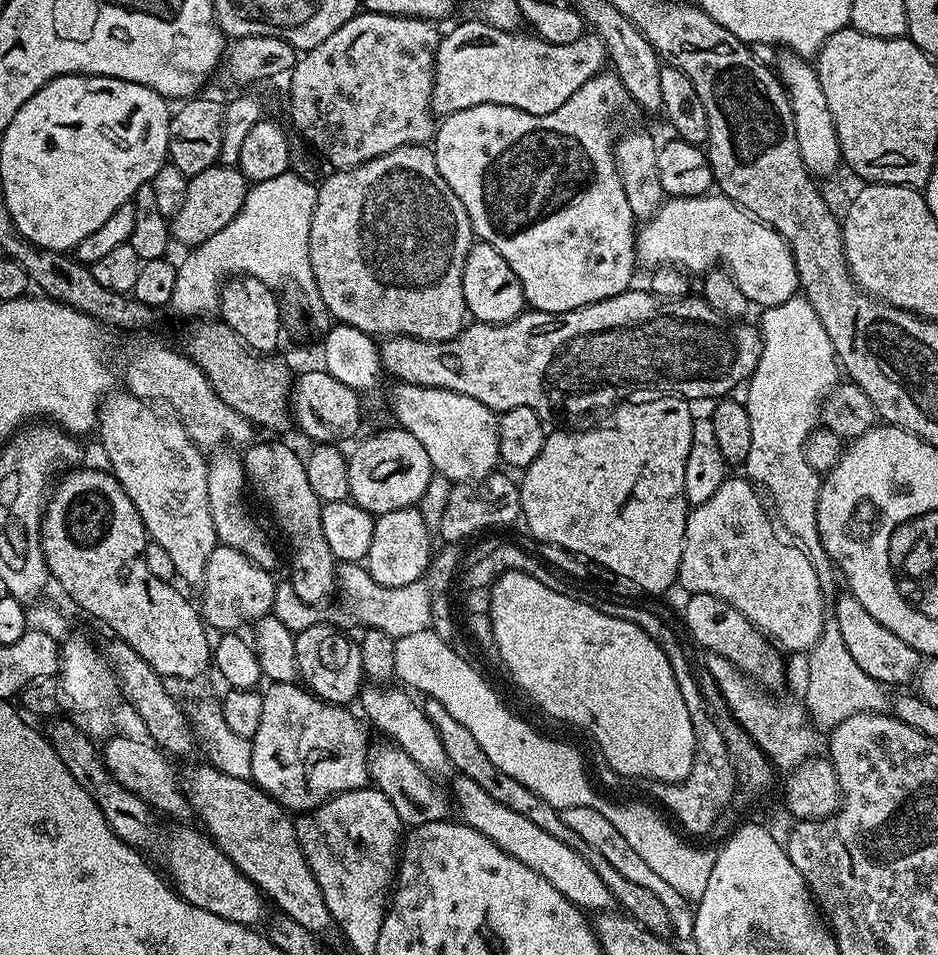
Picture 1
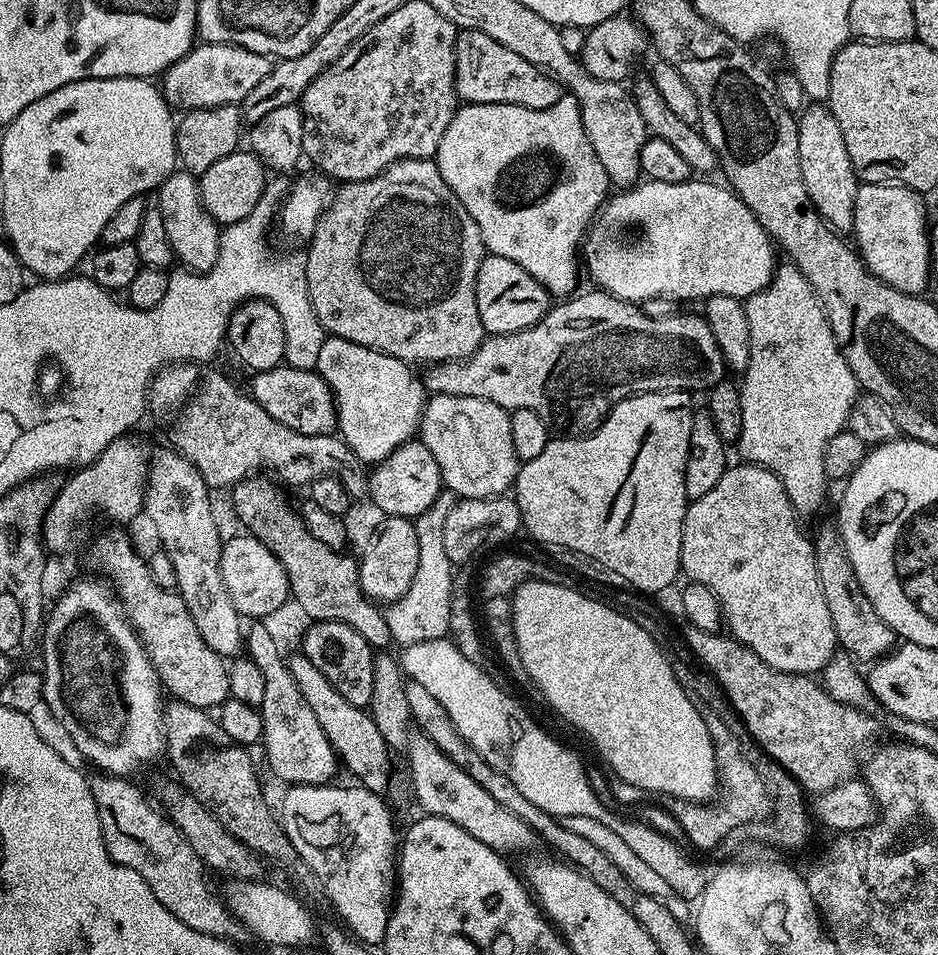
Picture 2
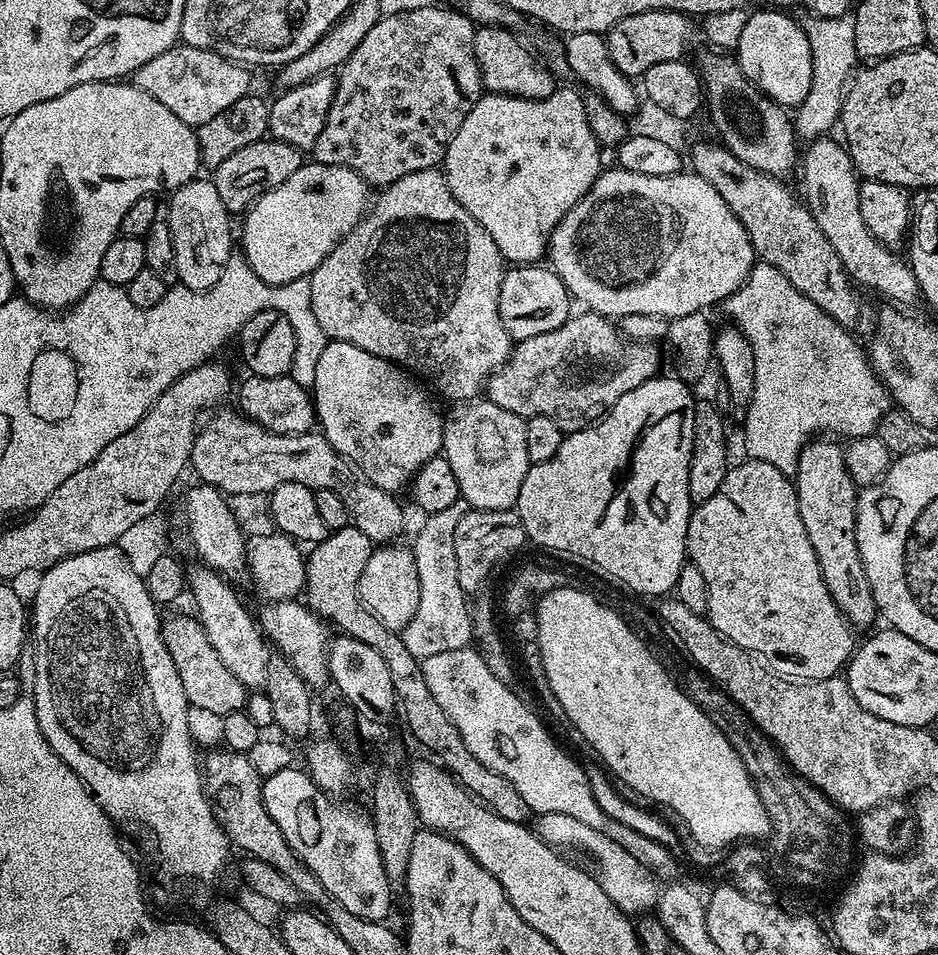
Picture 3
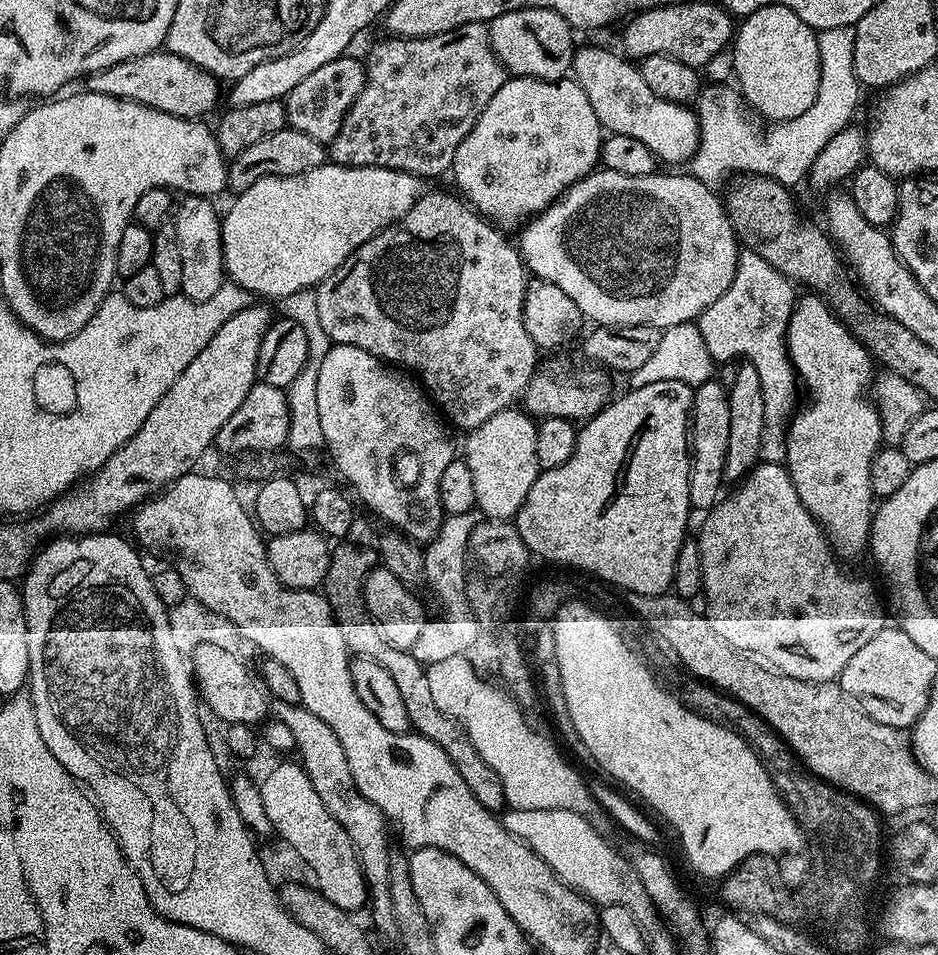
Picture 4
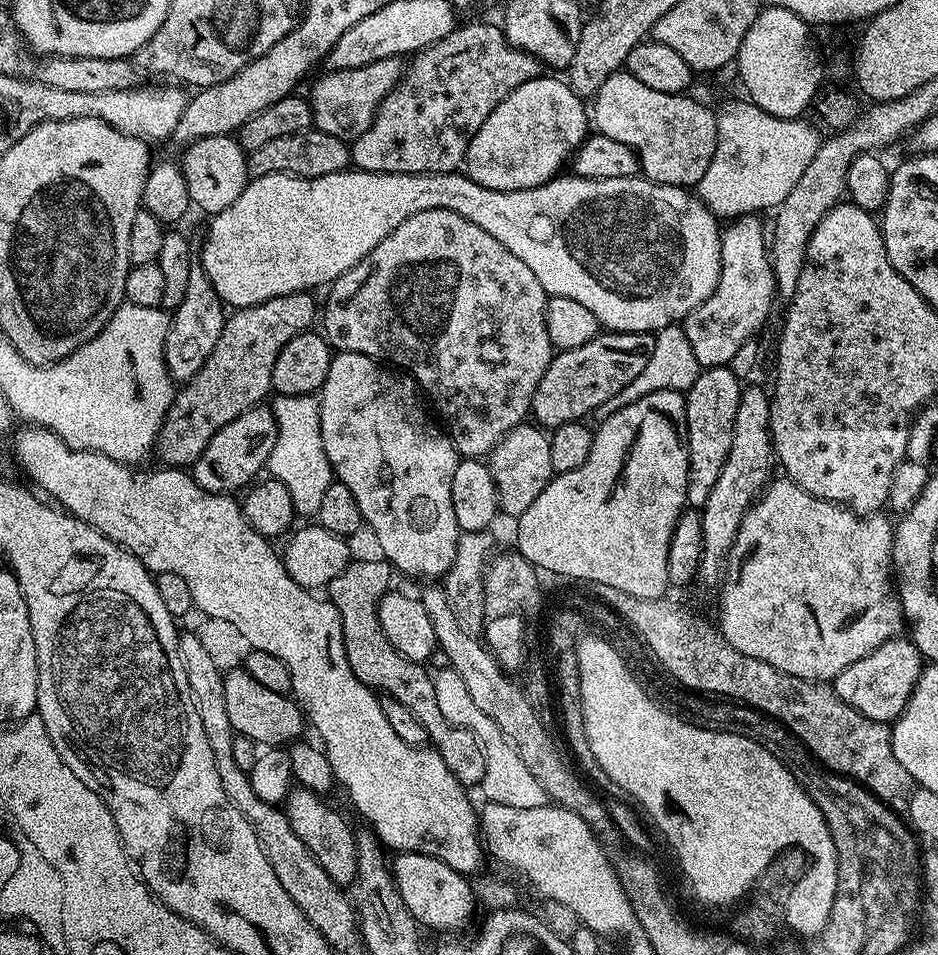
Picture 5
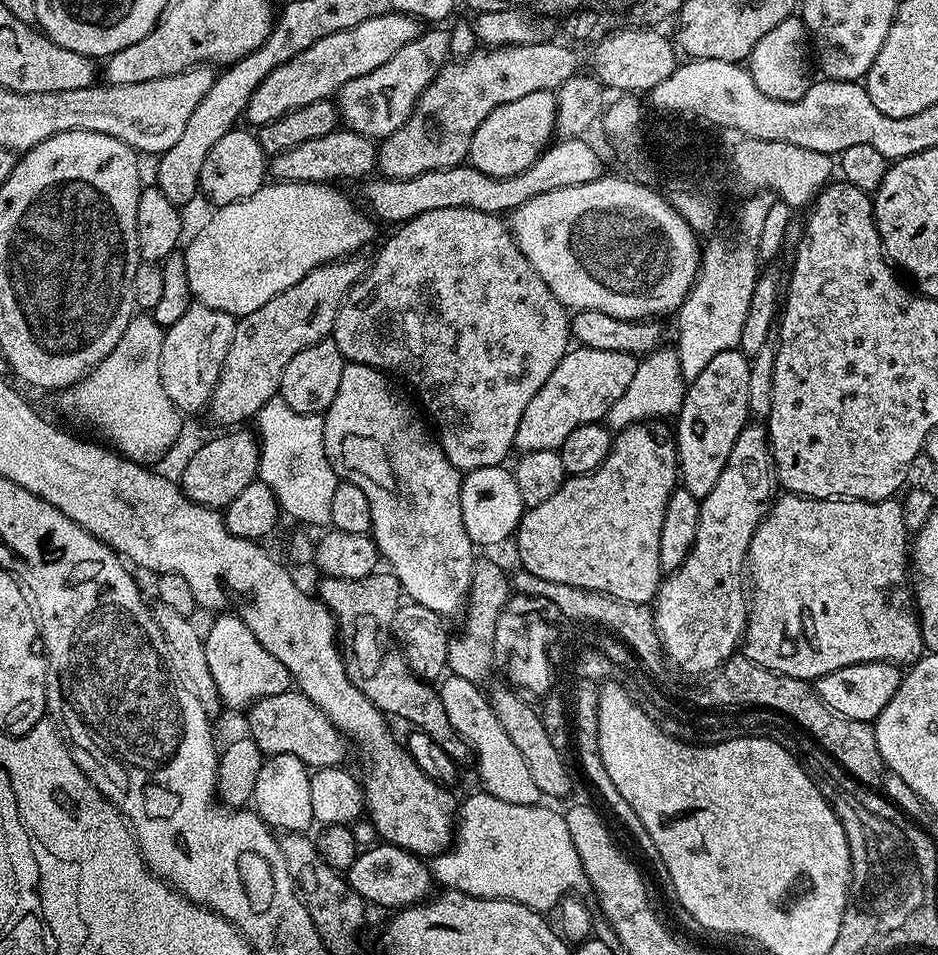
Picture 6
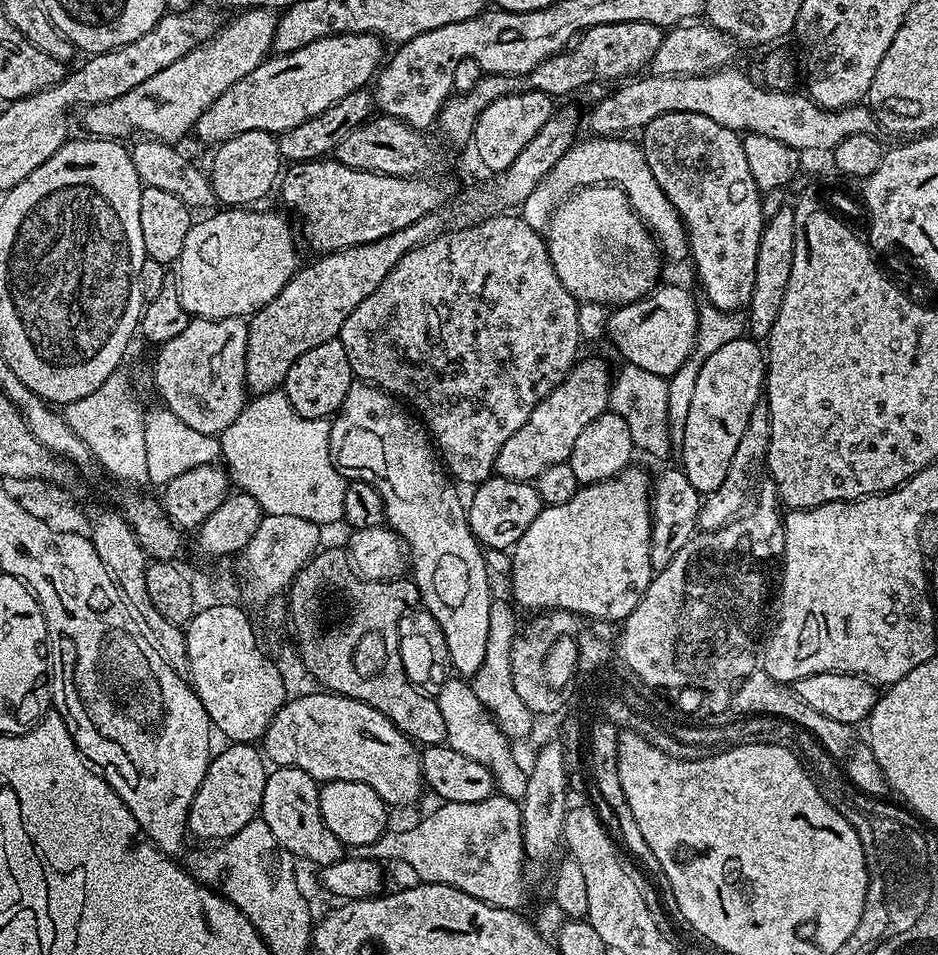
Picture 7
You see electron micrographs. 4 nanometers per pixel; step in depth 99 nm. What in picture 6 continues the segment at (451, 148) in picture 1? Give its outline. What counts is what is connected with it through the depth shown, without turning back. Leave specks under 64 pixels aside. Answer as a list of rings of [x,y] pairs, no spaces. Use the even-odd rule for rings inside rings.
[[[556,92],[526,94],[526,98],[517,98],[515,102],[506,102],[506,106],[498,106],[498,110],[489,114],[486,122],[474,130],[468,151],[471,167],[491,176],[513,176],[529,168],[553,143],[556,132],[556,95]]]

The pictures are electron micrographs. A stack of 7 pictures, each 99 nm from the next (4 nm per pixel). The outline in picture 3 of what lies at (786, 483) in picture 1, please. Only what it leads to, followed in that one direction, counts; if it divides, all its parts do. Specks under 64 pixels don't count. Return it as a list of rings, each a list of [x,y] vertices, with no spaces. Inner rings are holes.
[[[763,262],[753,264],[752,273],[744,281],[744,285],[735,294],[723,301],[722,308],[725,308],[732,315],[731,323],[744,333],[744,337],[750,342],[750,346],[754,350],[754,398],[743,413],[743,416],[745,415],[744,448],[748,451],[747,455],[751,459],[770,462],[770,466],[774,466],[774,470],[782,470],[784,476],[792,478],[795,477],[798,458],[802,454],[802,450],[813,438],[819,437],[821,434],[835,434],[837,437],[855,438],[858,436],[871,436],[877,431],[880,419],[893,407],[893,402],[892,397],[889,396],[886,390],[886,386],[880,381],[876,371],[872,369],[871,359],[866,355],[865,349],[863,352],[856,345],[856,340],[852,337],[853,333],[838,322],[834,322],[834,318],[830,318],[830,314],[826,314],[818,306],[814,306],[814,302],[810,302],[810,298],[806,298],[806,294],[799,292],[788,281],[786,274],[782,274],[774,266]]]

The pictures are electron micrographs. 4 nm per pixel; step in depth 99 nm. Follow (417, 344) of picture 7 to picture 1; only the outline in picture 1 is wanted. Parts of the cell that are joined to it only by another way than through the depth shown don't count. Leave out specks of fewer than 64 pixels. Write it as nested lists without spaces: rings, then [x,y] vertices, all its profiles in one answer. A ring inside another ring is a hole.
[[[407,144],[398,150],[390,150],[390,154],[382,154],[365,164],[353,168],[336,170],[324,181],[319,181],[316,189],[316,205],[314,214],[308,221],[310,228],[310,266],[314,270],[314,282],[318,282],[318,295],[328,308],[329,317],[341,324],[349,324],[362,330],[373,338],[387,338],[390,336],[413,336],[419,340],[453,340],[466,327],[468,307],[464,301],[462,290],[462,274],[466,266],[466,258],[470,254],[474,243],[474,233],[470,214],[466,214],[466,206],[450,190],[446,178],[438,170],[436,153],[431,147],[423,144]]]

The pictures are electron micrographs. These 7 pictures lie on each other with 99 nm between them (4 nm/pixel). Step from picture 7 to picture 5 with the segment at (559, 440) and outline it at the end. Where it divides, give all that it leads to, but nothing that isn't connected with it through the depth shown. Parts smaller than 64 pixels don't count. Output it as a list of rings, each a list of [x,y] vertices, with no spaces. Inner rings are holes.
[[[604,330],[582,346],[557,351],[532,395],[531,419],[544,430],[583,421],[588,418],[584,416],[595,408],[596,411],[603,409],[604,403],[614,398],[618,390],[630,386],[630,382],[642,374],[655,345],[656,336],[650,332]]]

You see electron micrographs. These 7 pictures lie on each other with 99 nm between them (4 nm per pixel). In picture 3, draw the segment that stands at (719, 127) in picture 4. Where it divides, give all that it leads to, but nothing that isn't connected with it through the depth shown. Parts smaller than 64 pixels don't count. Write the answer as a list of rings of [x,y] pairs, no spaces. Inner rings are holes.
[[[855,15],[817,16],[809,21],[806,31],[813,56],[813,84],[805,100],[799,104],[797,116],[794,116],[797,137],[804,142],[823,137],[831,133],[828,132],[831,128],[837,127],[844,105],[844,94],[858,64],[854,46]]]

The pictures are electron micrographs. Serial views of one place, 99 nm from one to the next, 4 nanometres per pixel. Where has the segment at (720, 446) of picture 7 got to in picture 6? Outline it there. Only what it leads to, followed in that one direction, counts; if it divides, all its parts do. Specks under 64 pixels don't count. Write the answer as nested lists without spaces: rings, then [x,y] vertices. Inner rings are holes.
[[[736,348],[715,352],[707,357],[703,368],[687,385],[684,405],[680,407],[674,435],[674,447],[678,461],[678,480],[683,488],[697,498],[703,498],[714,490],[714,482],[722,475],[722,466],[738,442],[744,425],[749,423],[750,413],[750,360]]]

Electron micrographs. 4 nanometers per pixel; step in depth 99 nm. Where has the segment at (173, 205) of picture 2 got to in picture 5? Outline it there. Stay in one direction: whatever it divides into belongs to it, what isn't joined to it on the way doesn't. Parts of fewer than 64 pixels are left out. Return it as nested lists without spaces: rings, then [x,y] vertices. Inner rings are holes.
[[[193,266],[186,286],[186,298],[182,298],[180,305],[171,313],[164,339],[164,361],[173,381],[187,382],[194,378],[194,374],[198,374],[198,370],[202,370],[206,358],[210,358],[214,346],[218,344],[225,319],[225,305],[214,290],[210,278],[206,278],[203,268]]]

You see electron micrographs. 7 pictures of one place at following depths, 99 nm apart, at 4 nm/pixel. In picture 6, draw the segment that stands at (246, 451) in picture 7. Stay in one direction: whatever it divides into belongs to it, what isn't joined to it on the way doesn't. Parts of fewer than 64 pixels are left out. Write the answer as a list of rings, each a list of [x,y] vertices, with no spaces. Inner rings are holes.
[[[263,432],[260,441],[258,478],[274,490],[281,511],[312,526],[329,525],[331,499],[340,483],[325,454],[324,436],[268,436]]]

